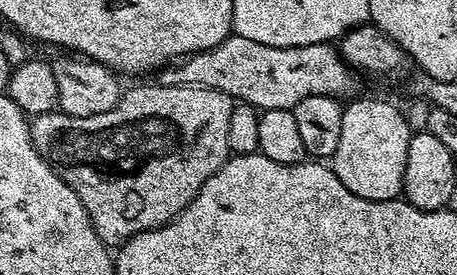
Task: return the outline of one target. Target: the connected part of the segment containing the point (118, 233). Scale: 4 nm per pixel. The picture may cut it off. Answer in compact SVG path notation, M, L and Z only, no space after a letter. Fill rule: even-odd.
M138 85L135 89L127 88L123 92L122 98L118 100L118 105L112 107L112 111L104 111L104 115L93 117L69 117L64 112L55 111L52 113L41 113L39 117L30 121L30 142L34 144L34 149L40 154L49 165L54 166L56 175L80 195L80 203L84 203L84 211L88 211L88 219L92 219L92 227L96 235L108 247L121 247L129 242L132 237L140 237L149 229L160 229L172 220L177 218L179 213L186 212L186 209L194 204L194 198L201 194L204 183L212 179L220 171L220 167L226 164L227 157L231 156L228 147L228 123L232 120L232 111L236 102L227 93L212 91L208 87L192 87L191 85ZM94 153L94 177L90 174L90 169L82 165Z

